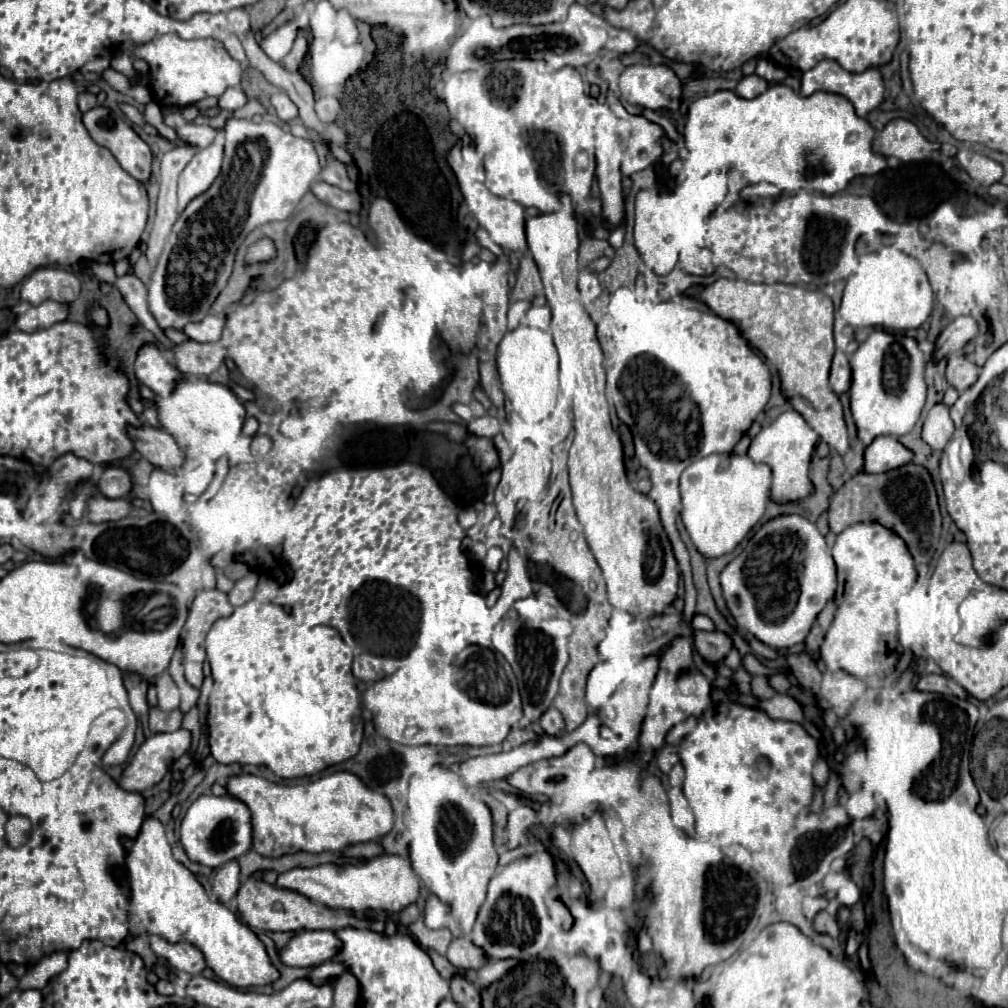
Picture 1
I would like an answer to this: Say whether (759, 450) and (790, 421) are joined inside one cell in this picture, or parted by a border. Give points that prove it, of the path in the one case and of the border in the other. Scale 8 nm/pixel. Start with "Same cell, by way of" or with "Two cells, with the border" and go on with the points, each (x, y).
Same cell, by way of (778, 437)

